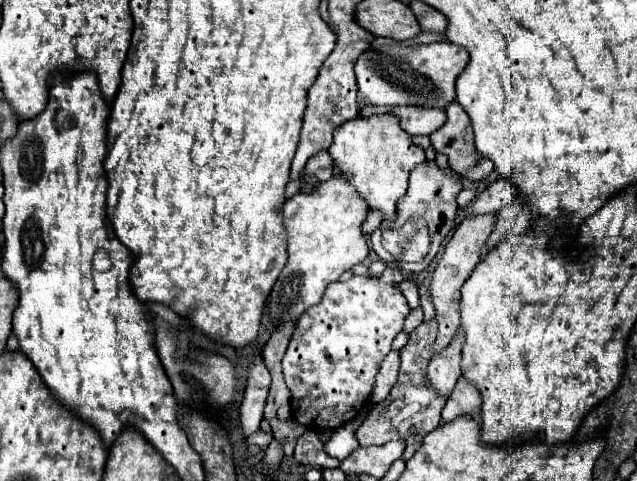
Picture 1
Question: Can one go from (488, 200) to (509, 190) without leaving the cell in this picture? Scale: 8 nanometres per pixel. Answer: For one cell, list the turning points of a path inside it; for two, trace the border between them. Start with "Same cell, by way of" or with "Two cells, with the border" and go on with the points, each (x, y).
Same cell, by way of (495, 197)

